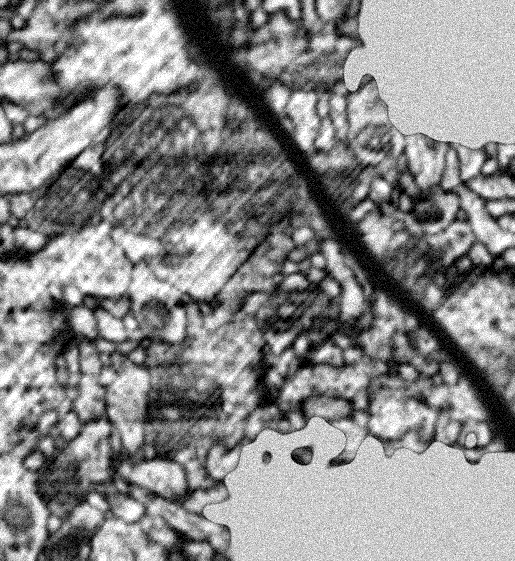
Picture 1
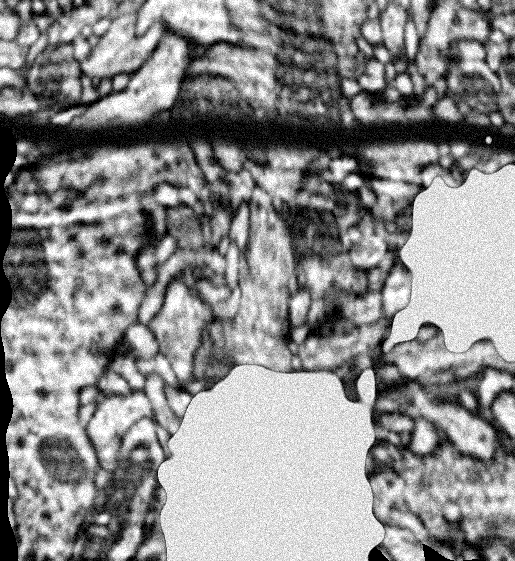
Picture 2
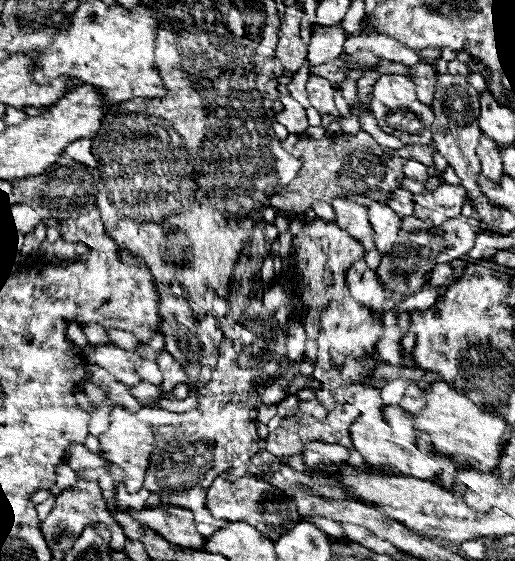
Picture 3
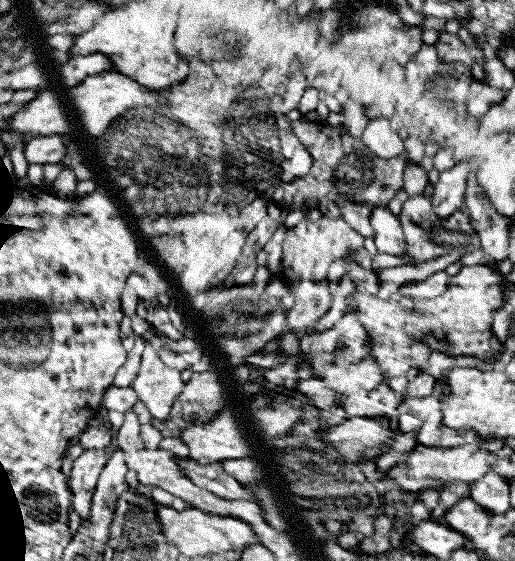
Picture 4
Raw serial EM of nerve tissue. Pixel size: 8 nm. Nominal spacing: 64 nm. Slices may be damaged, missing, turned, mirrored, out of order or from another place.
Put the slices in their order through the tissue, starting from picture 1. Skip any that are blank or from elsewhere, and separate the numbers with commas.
1, 3, 2, 4

